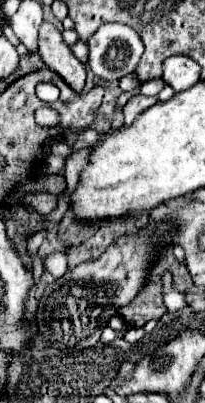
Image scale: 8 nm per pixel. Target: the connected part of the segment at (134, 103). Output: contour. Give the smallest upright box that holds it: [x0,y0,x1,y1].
[123,94,157,126]

